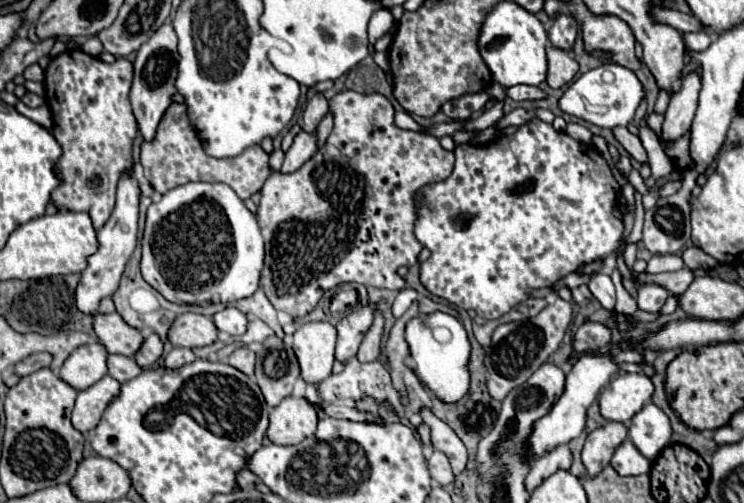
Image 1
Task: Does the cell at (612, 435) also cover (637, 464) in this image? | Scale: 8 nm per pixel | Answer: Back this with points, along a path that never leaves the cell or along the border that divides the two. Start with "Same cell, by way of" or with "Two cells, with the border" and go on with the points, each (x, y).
Two cells, with the border (610, 465), (613, 453), (616, 451), (616, 448), (618, 448), (618, 446), (620, 446), (620, 444), (622, 444), (622, 442), (627, 437)

